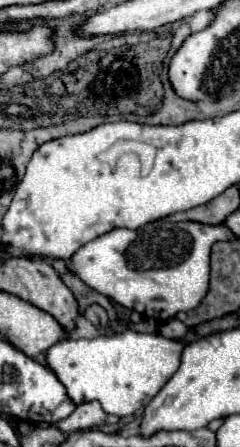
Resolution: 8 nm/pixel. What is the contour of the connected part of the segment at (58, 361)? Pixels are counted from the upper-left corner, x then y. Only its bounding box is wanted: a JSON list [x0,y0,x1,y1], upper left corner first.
[44,330,184,418]

